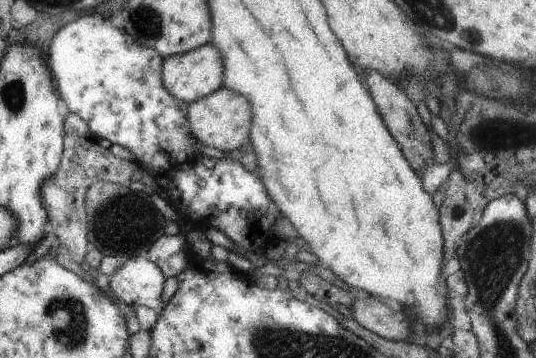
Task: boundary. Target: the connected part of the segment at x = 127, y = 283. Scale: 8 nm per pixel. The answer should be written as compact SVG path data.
M130 258L109 277L110 293L133 309L144 306L159 312L166 306L161 302L165 275L148 258Z

